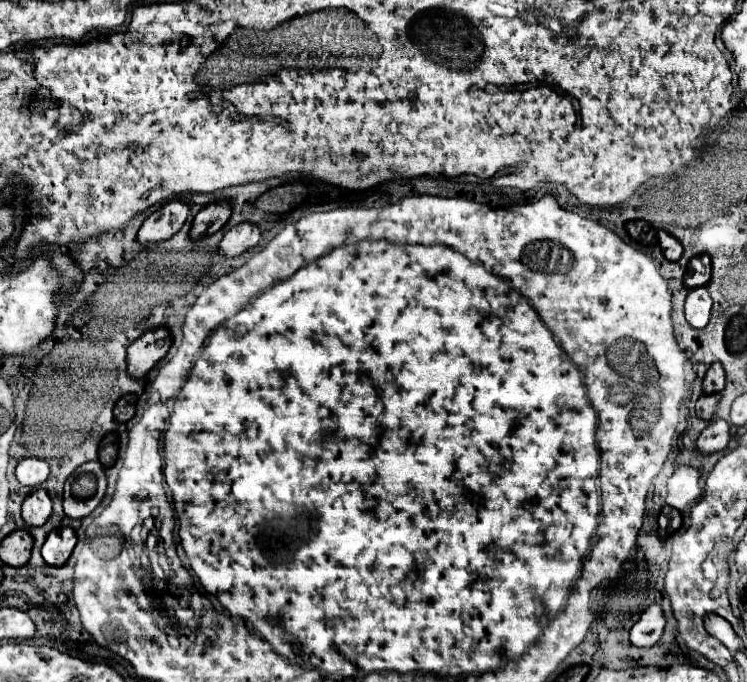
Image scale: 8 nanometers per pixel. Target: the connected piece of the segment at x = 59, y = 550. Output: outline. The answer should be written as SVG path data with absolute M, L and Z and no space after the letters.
M56 528L48 534L42 546L42 558L50 566L64 566L76 546L76 532L72 528Z

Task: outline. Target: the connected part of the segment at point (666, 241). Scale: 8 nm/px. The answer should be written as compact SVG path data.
M660 230L658 232L658 238L660 238L660 246L662 246L662 252L668 260L680 260L682 256L682 244L668 232Z

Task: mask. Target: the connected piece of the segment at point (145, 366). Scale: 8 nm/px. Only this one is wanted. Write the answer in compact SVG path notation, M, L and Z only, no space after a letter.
M166 326L144 332L128 348L128 372L132 378L142 378L158 360L162 360L172 346L172 334Z

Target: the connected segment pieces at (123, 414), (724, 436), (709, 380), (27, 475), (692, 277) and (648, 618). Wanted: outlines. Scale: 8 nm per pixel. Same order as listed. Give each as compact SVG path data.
M118 402L118 406L114 406L114 416L118 422L128 422L132 416L134 416L134 410L136 406L134 404L128 404L128 402Z
M726 420L710 422L698 436L698 450L704 454L720 452L730 442L730 424Z
M714 362L704 376L704 392L716 394L724 390L724 368L720 362Z
M24 458L16 466L16 478L24 486L40 486L48 480L48 464L40 458Z
M702 258L692 260L692 264L690 264L688 272L686 272L686 282L684 282L690 290L694 290L698 286L706 286L710 282L710 266L706 266L706 264L708 264L706 258L704 260Z
M656 604L648 606L642 612L640 620L632 626L632 630L630 630L630 642L634 646L640 646L640 648L654 646L660 640L662 632L664 632L664 624L666 624L666 618L664 618L662 608L656 606Z

